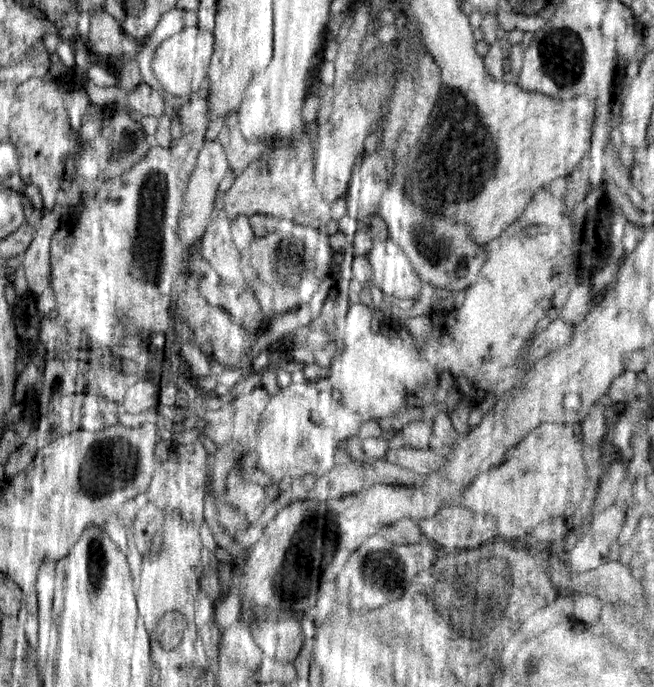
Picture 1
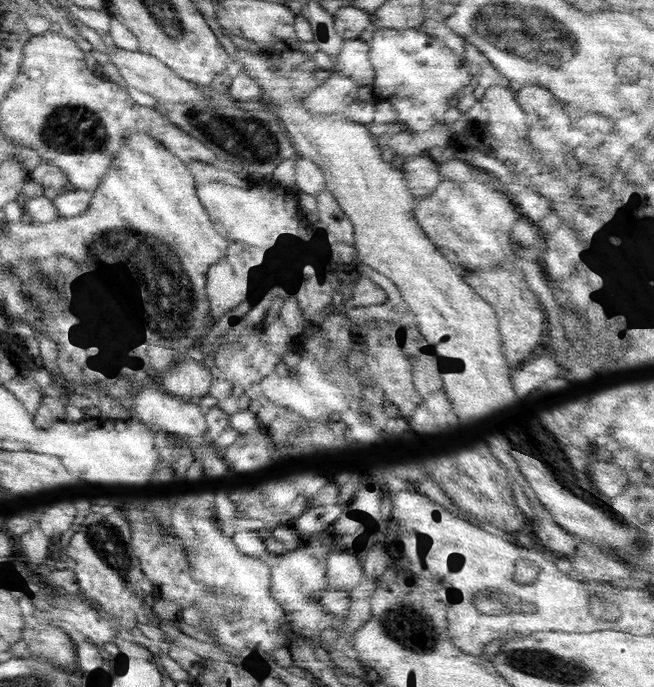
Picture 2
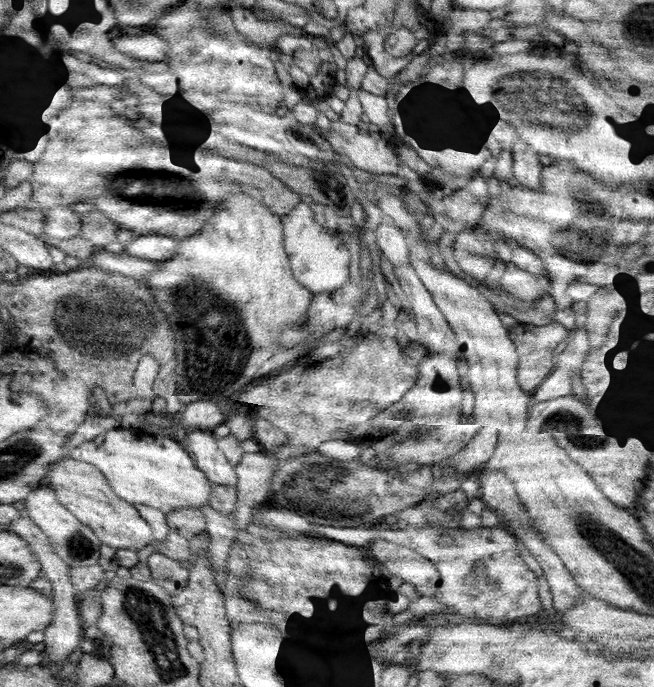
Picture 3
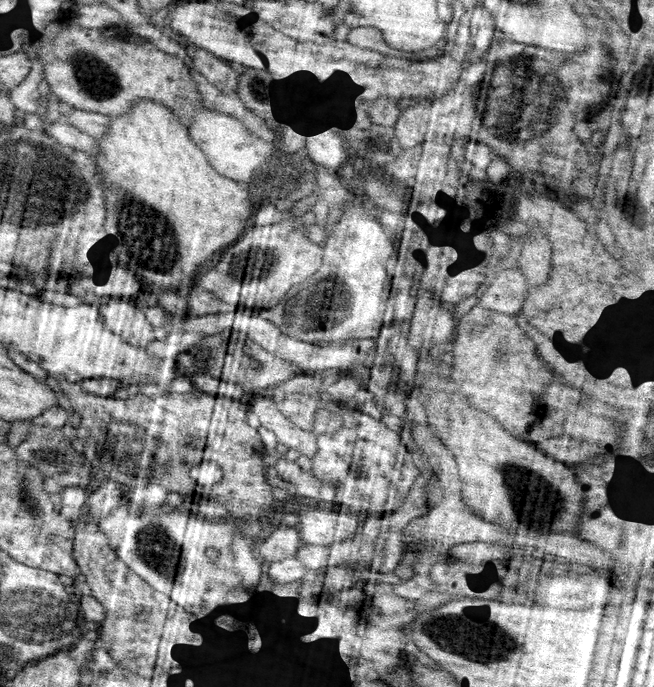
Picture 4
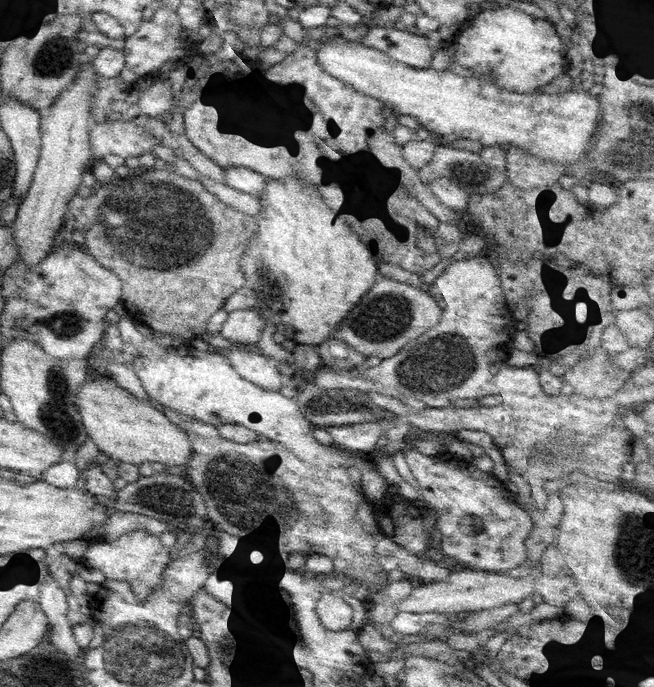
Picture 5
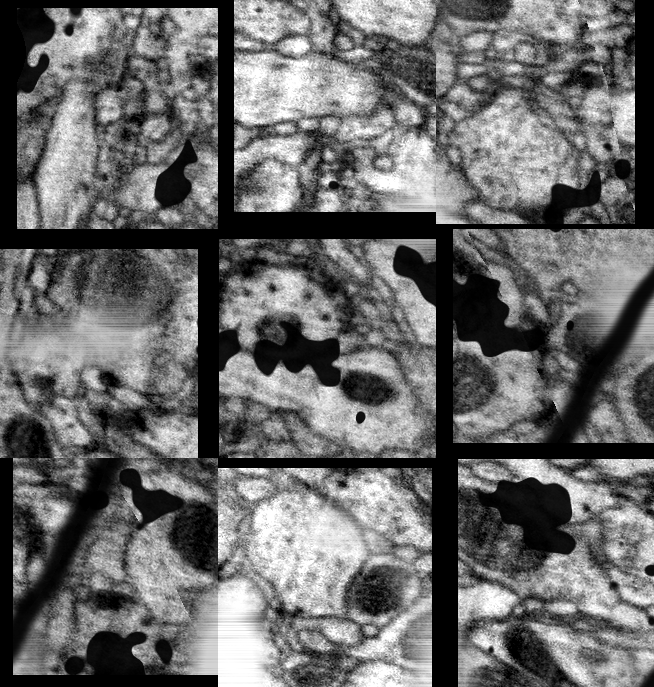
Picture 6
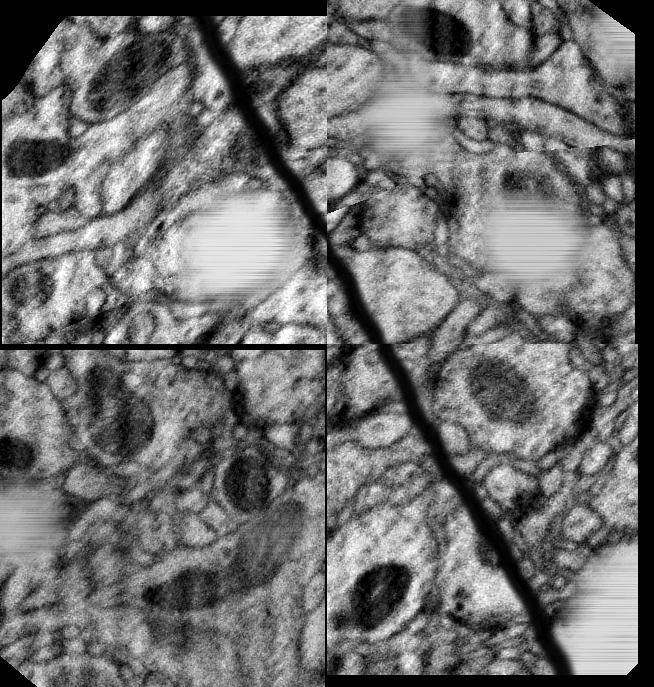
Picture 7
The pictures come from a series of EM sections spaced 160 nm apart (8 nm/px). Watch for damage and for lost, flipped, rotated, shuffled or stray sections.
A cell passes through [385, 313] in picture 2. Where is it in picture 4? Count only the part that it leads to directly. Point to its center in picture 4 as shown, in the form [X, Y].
[257, 270]

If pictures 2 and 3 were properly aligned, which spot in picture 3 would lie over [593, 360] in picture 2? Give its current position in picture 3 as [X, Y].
[591, 380]

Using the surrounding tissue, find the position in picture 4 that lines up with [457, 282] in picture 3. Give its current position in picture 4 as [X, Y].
[382, 168]

